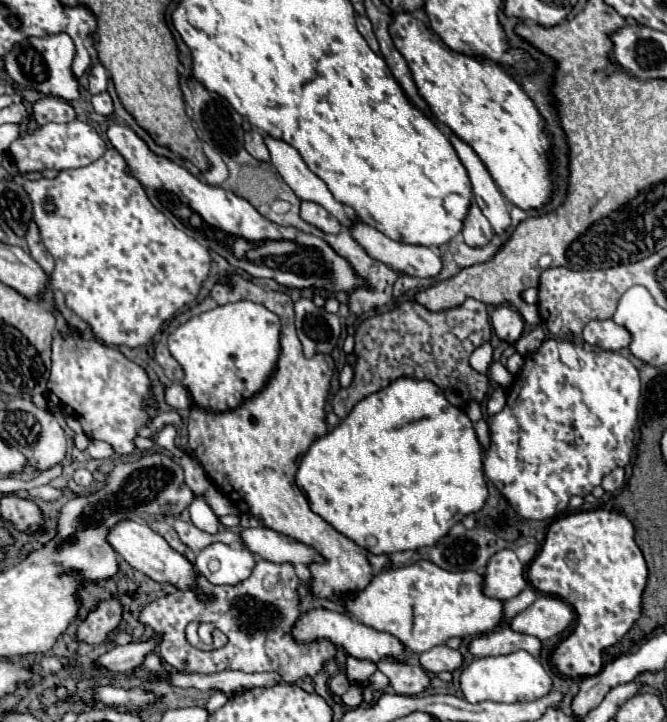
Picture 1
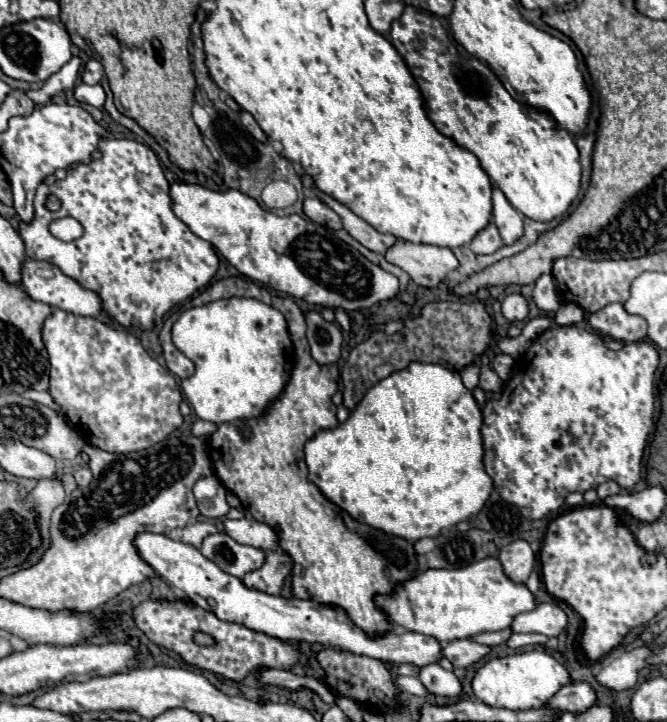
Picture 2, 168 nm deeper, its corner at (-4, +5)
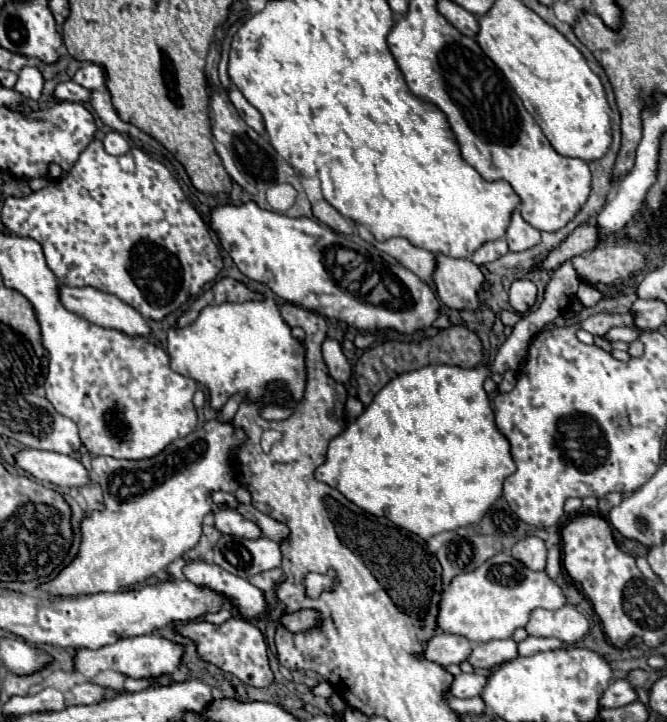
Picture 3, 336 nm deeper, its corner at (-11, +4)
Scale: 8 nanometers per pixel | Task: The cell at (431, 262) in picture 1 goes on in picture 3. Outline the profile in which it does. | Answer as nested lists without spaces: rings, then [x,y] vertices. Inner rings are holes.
[[[435,254],[433,284],[437,298],[455,310],[475,310],[479,306],[477,292],[483,286],[481,268],[467,258],[449,258]]]

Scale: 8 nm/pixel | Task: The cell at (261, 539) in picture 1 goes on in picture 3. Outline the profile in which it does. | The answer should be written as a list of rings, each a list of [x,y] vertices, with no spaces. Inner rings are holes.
[[[219,510],[215,514],[215,528],[219,528],[221,534],[231,534],[247,540],[257,540],[263,536],[261,528],[255,522],[243,518],[235,510]]]

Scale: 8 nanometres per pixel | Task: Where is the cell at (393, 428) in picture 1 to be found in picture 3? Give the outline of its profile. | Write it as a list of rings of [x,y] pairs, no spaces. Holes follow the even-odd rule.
[[[569,262],[561,264],[547,282],[539,308],[531,314],[525,314],[513,326],[513,334],[499,348],[495,362],[488,366],[471,370],[447,364],[423,366],[413,372],[401,374],[385,384],[375,394],[367,410],[329,442],[327,458],[315,470],[315,478],[329,484],[331,488],[337,488],[349,502],[353,502],[361,510],[373,516],[387,516],[397,526],[415,532],[421,538],[431,538],[445,530],[457,530],[461,526],[477,524],[491,509],[493,502],[501,496],[503,478],[507,478],[515,470],[507,438],[495,428],[495,418],[489,406],[487,392],[483,390],[483,380],[493,373],[503,374],[505,370],[517,372],[527,358],[529,342],[549,322],[559,318],[563,310],[571,306],[579,284],[581,282],[573,266]]]

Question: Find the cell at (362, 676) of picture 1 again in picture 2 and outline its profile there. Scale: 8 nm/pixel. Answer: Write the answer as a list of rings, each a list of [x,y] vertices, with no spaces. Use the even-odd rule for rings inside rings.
[[[388,663],[388,668],[395,676],[418,676],[420,668],[412,664]]]

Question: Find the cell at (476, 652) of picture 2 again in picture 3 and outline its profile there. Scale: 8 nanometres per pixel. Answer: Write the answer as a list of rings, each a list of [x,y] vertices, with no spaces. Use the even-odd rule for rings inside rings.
[[[507,638],[507,640],[489,640],[483,644],[475,644],[467,662],[473,668],[493,668],[513,658],[517,658],[517,644],[511,638]]]

